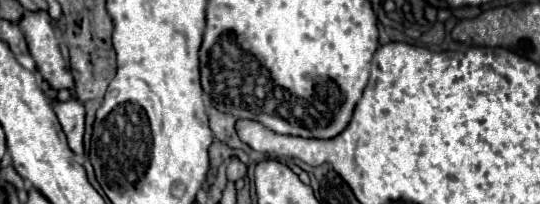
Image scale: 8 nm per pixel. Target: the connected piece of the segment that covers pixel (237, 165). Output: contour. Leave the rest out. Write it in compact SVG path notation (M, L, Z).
M233 157L227 165L227 179L237 181L239 177L245 177L245 175L247 175L247 165L241 163L237 157Z

